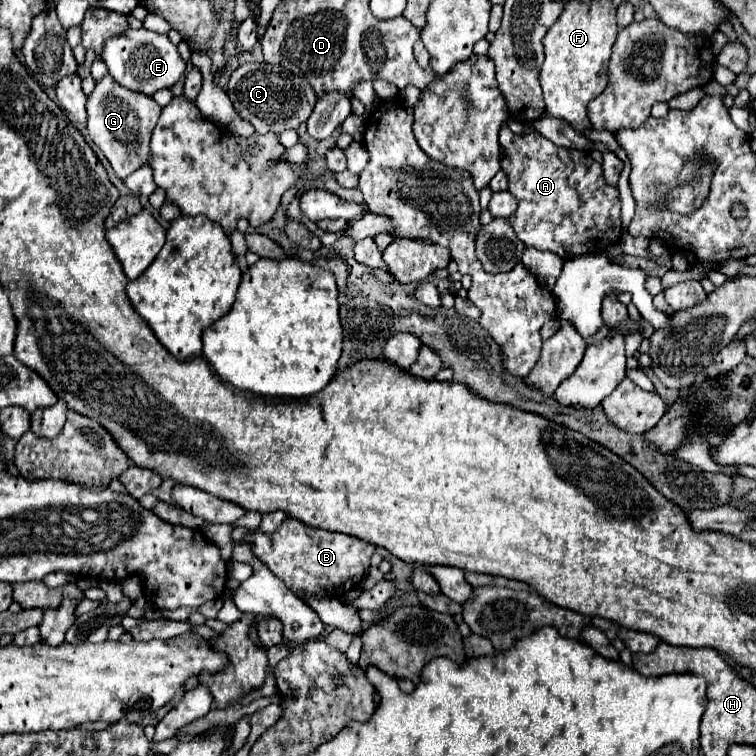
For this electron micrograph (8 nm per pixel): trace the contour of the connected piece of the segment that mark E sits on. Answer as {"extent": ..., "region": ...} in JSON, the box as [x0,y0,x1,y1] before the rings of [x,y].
{"extent":[102,29,186,95],"region":[[[128,29],[124,35],[108,41],[102,51],[104,63],[110,69],[110,75],[126,89],[136,93],[154,95],[158,89],[170,89],[186,71],[186,61],[180,57],[176,45],[168,35],[160,35],[148,29]]]}

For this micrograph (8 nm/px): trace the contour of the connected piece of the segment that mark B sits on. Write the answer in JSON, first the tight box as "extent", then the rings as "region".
{"extent":[246,519,376,597],"region":[[[286,519],[272,535],[272,541],[270,535],[264,535],[262,531],[248,535],[246,541],[254,543],[254,555],[260,557],[260,561],[264,561],[268,569],[288,585],[288,589],[292,589],[294,593],[304,593],[306,597],[346,597],[350,591],[360,587],[364,573],[370,567],[370,557],[376,551],[374,545],[362,539],[344,533],[314,529],[296,519]]]}

